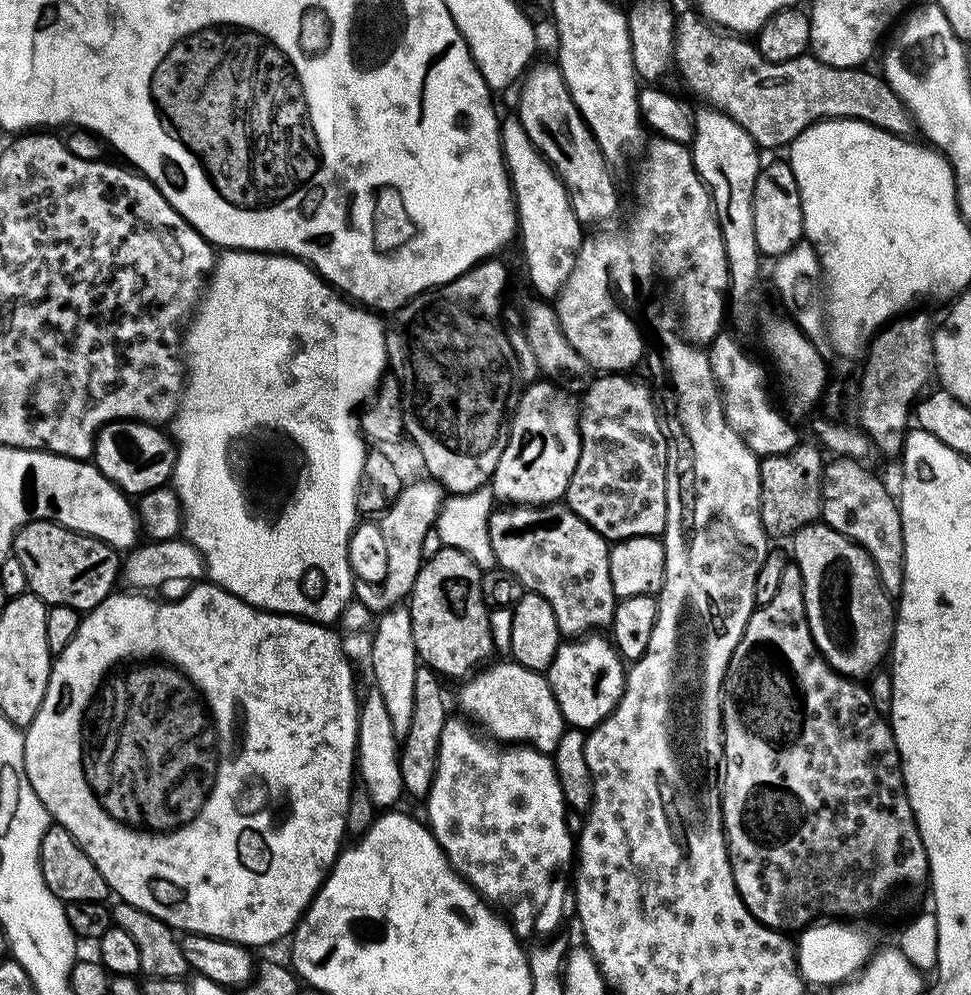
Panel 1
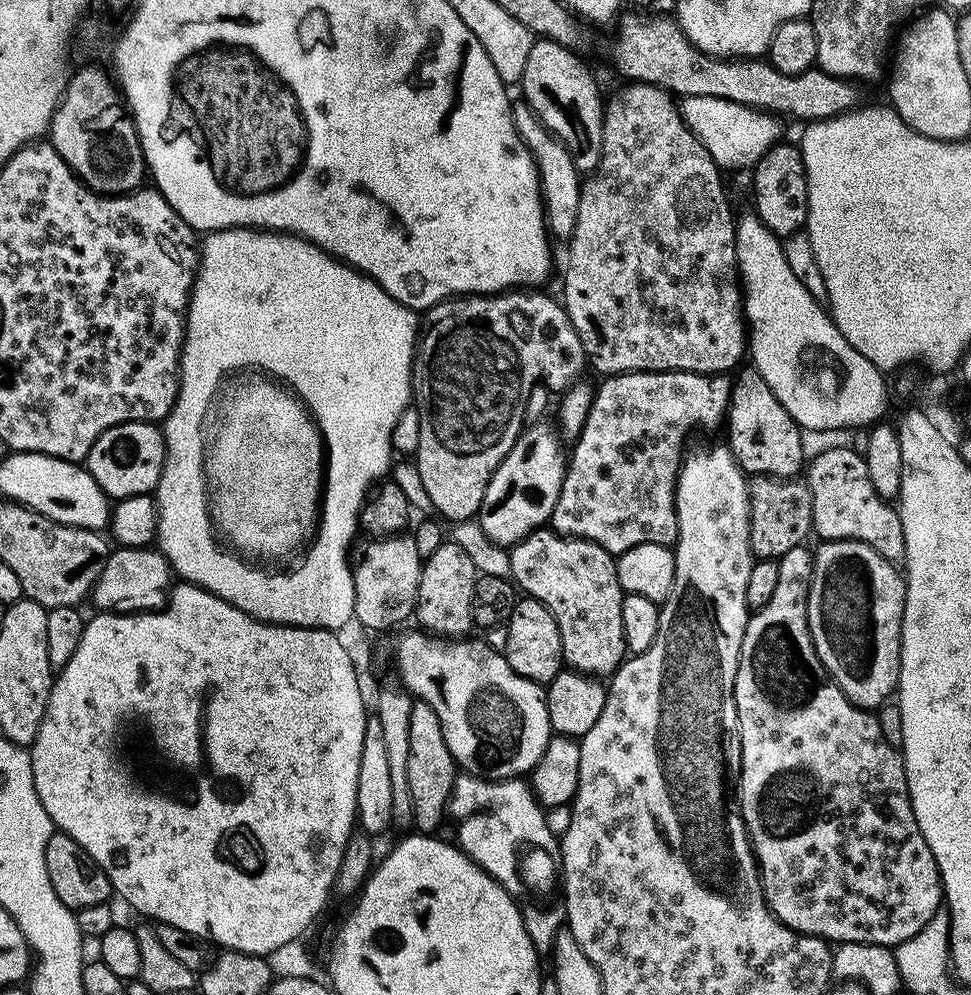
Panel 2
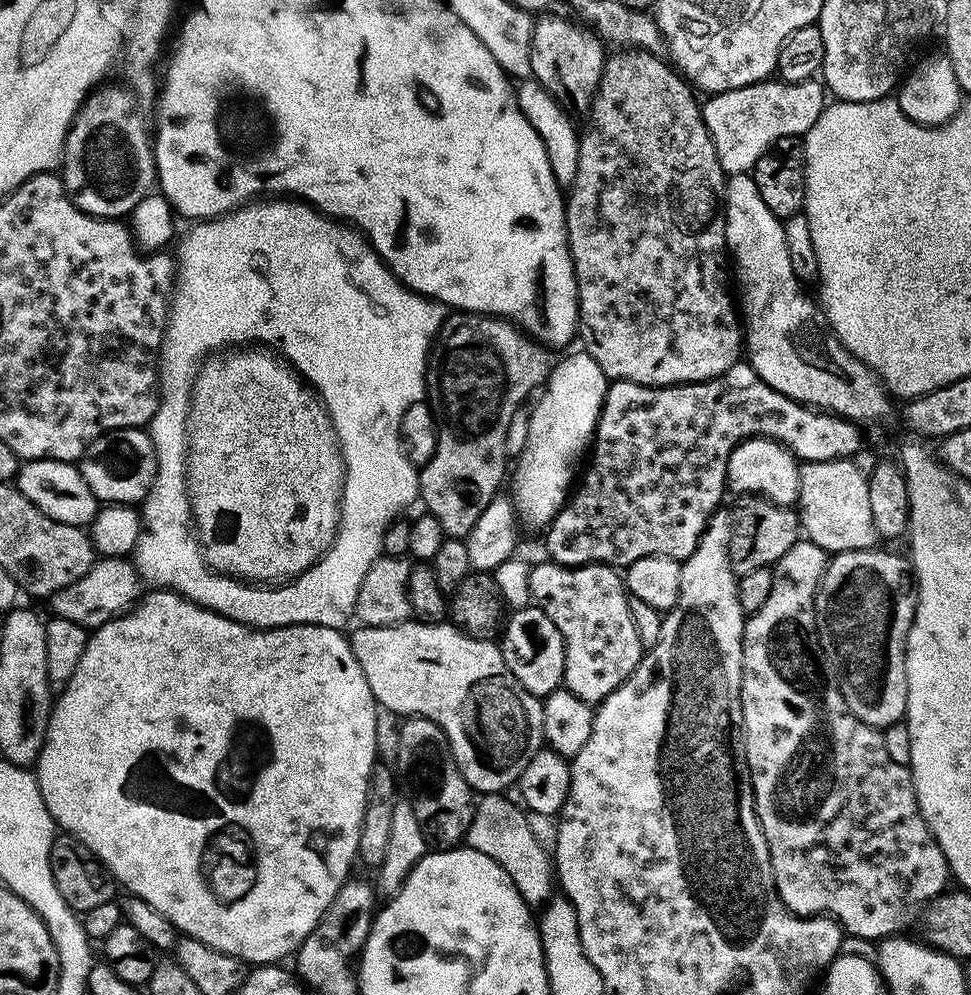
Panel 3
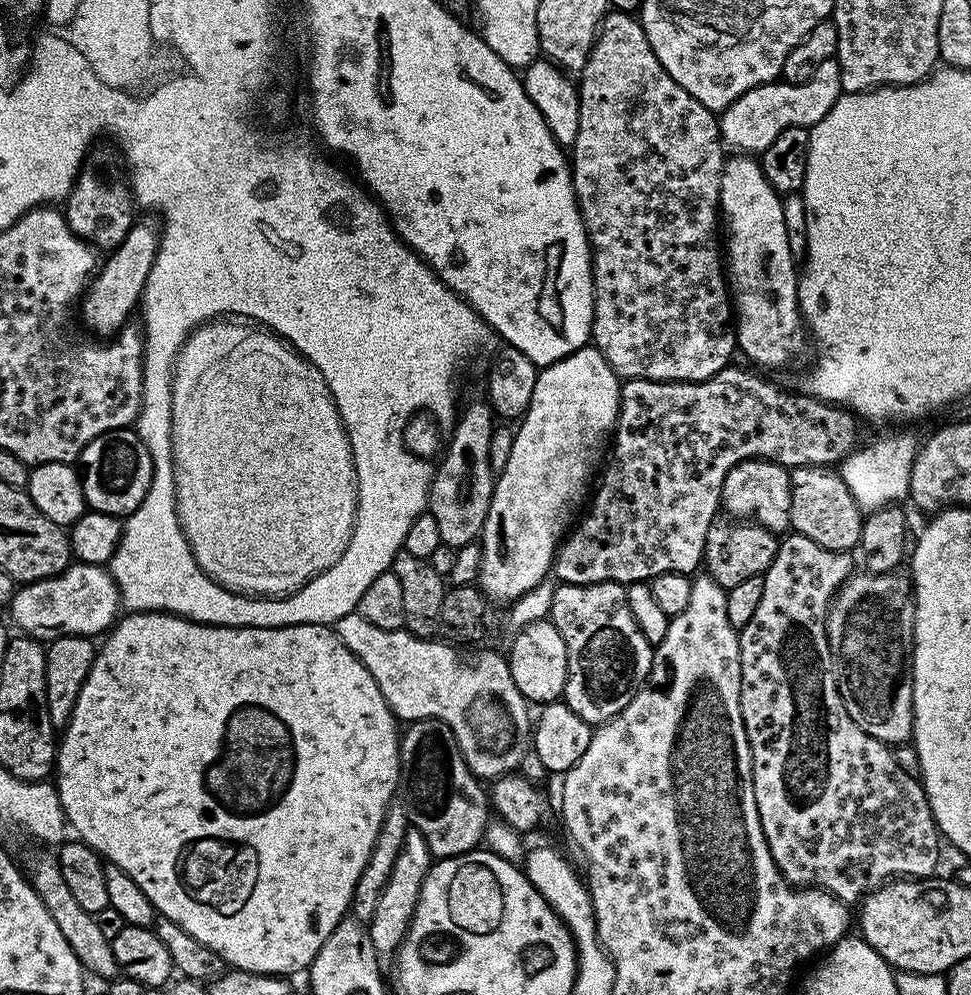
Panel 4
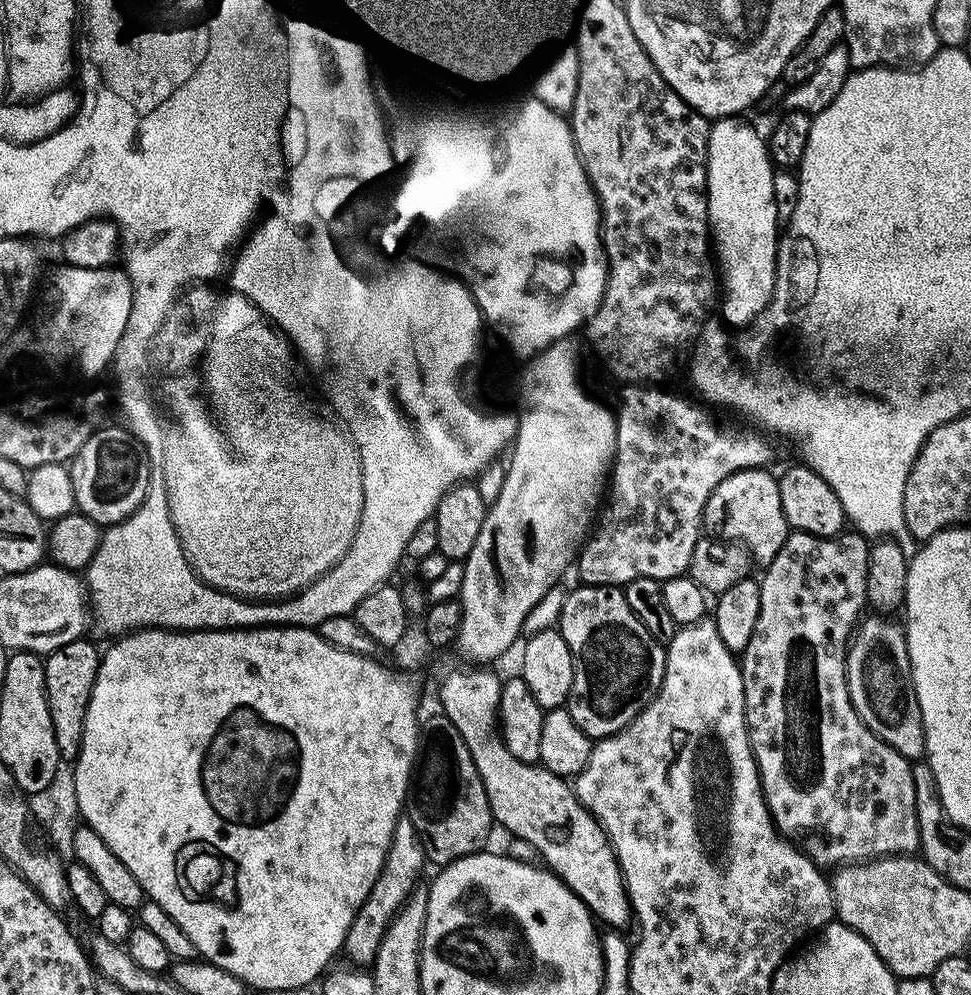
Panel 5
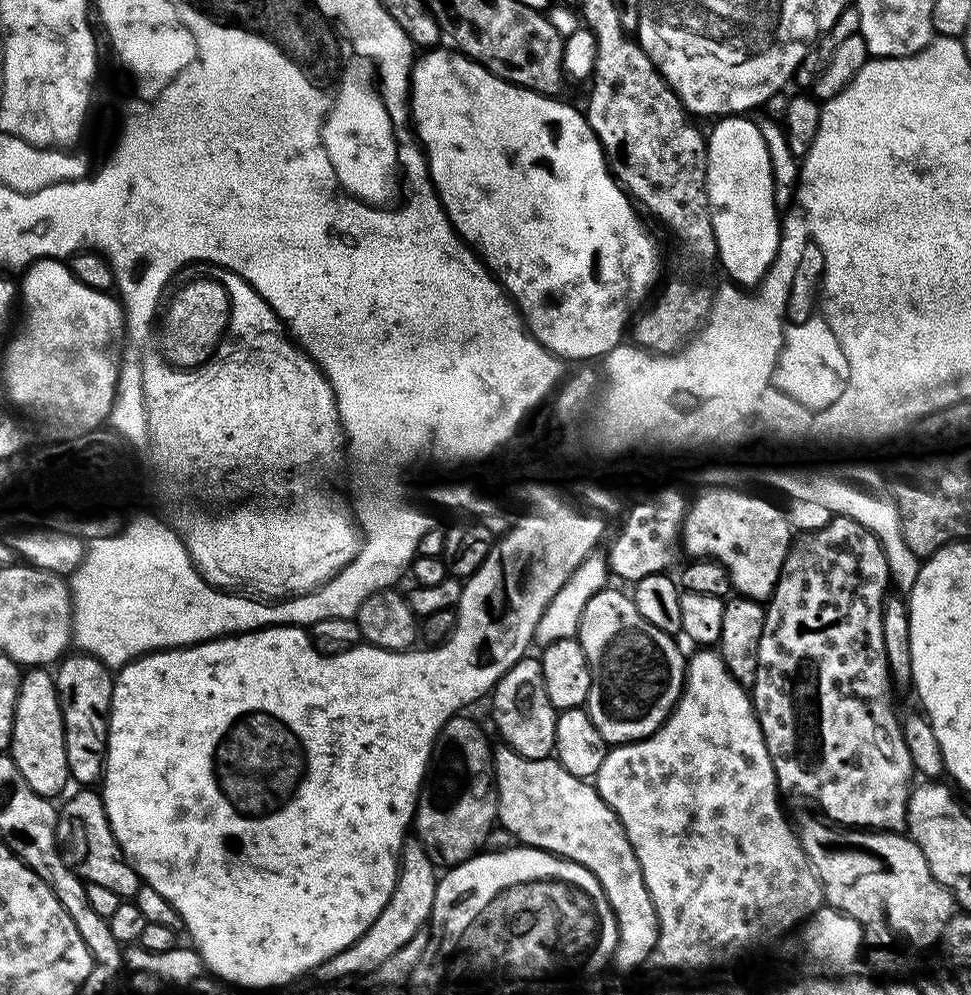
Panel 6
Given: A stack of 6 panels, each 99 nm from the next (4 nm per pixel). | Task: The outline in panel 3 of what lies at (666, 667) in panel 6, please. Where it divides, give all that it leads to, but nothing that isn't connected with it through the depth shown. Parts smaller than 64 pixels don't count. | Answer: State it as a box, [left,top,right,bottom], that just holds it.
[526,563,642,706]

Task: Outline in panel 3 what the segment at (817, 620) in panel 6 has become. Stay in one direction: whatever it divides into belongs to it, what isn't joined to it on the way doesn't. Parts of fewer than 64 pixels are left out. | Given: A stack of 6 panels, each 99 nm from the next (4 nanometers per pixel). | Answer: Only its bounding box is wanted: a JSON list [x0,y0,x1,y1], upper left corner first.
[740,538,950,942]

